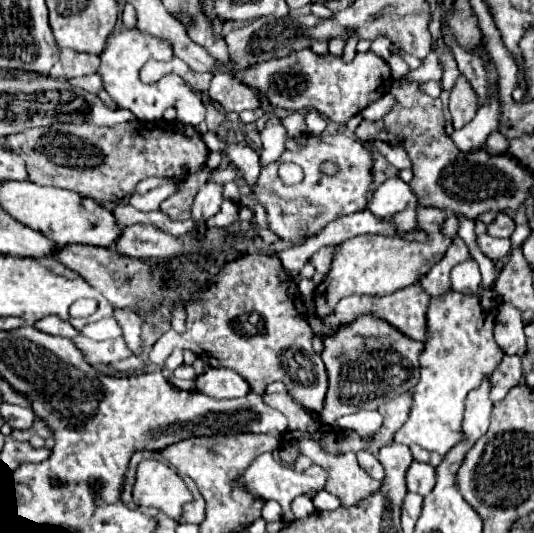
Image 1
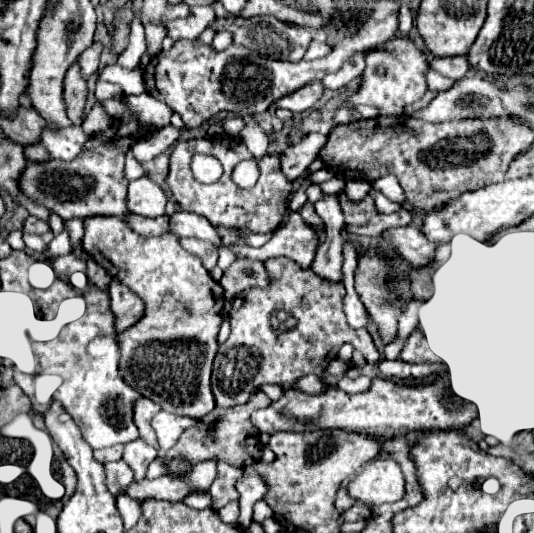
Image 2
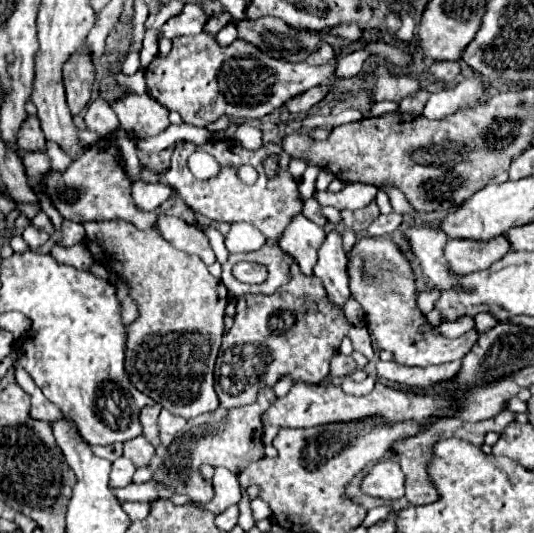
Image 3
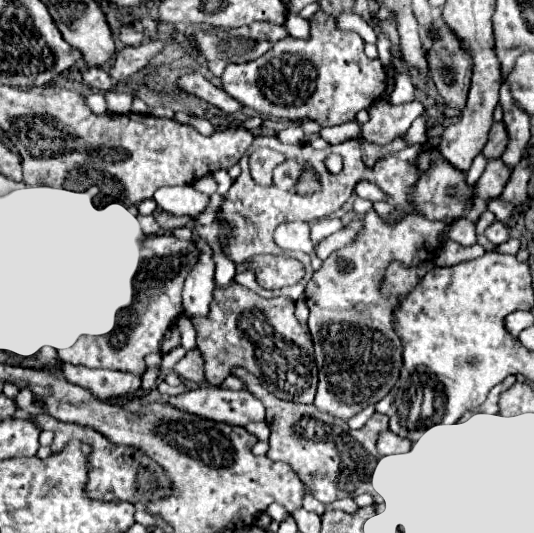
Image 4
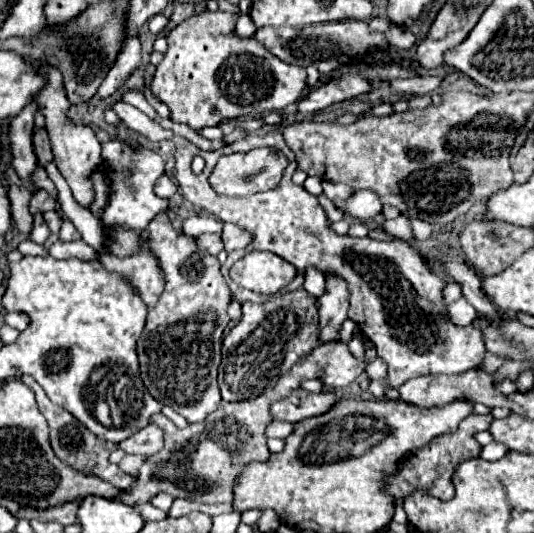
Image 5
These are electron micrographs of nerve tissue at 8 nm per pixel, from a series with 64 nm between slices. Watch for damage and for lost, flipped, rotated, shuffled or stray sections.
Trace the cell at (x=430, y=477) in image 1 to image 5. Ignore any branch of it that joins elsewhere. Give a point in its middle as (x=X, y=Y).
(x=129, y=465)

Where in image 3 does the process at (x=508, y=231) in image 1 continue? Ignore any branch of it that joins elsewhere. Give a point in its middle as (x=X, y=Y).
(x=40, y=221)

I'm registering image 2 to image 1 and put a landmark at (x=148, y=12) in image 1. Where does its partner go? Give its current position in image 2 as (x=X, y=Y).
(x=385, y=12)

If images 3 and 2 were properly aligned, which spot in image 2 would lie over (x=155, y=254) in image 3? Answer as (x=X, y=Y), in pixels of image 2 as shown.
(x=155, y=254)

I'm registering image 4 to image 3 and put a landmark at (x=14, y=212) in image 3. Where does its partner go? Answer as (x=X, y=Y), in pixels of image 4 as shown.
(x=519, y=212)

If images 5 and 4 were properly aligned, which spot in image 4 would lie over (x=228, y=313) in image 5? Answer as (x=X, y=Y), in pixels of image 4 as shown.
(x=305, y=313)

